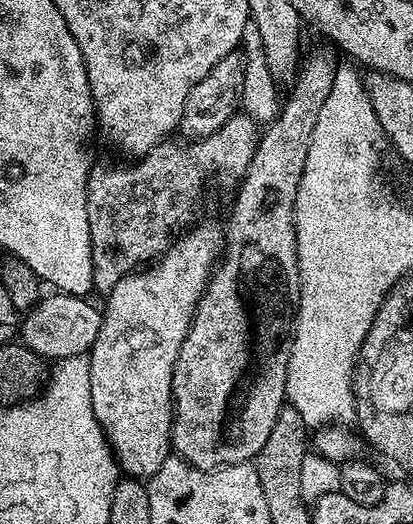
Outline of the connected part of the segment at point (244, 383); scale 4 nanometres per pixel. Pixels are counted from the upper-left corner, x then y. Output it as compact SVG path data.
M328 49L315 51L309 62L300 63L297 77L291 83L293 91L289 99L286 102L284 99L277 117L264 127L257 139L255 156L251 156L251 164L247 164L247 172L236 187L237 199L233 202L229 223L223 226L220 259L205 285L193 323L175 360L171 450L196 470L219 470L240 462L252 463L287 402L287 364L301 291L293 209L303 164L307 164L307 148L311 148L311 136L315 132L315 120L319 120L319 112L323 112L323 104L333 91L337 75L338 51Z

